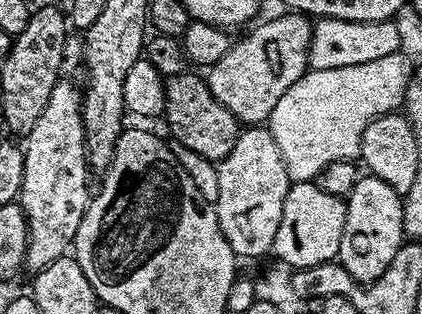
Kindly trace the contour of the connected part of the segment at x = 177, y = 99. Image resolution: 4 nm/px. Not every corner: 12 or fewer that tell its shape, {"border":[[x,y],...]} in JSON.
{"border":[[194,71],[165,78],[164,122],[219,163],[240,122]]}

